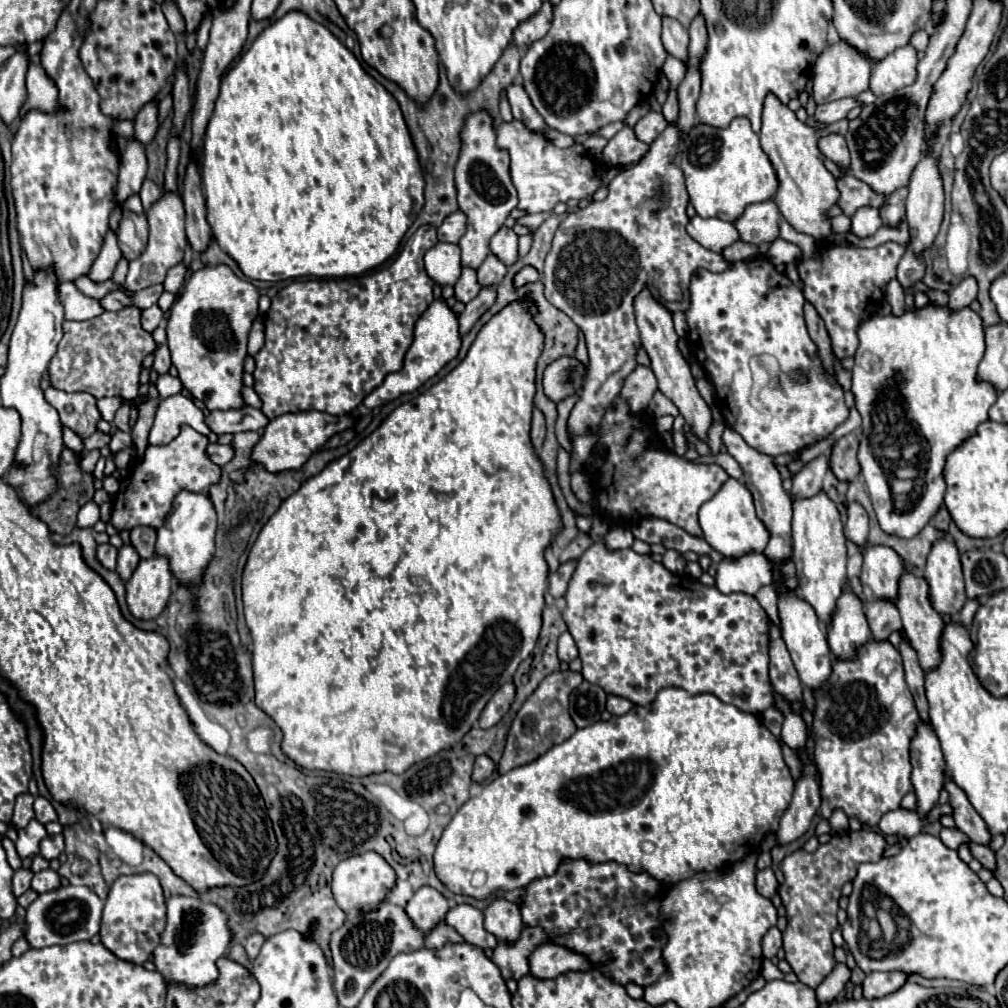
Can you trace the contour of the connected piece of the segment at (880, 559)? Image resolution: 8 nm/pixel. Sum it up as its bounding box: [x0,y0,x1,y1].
[861,545,903,599]

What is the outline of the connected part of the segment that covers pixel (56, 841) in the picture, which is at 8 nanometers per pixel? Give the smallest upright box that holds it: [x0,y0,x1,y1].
[39,835,65,859]

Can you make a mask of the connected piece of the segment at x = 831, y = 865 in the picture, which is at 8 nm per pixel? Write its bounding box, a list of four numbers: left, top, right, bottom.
[779,829,885,989]

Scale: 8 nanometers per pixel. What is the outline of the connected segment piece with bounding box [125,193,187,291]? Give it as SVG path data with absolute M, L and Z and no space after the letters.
M165 193L149 211L147 211L147 221L149 221L149 243L143 255L135 261L129 263L129 273L125 287L131 291L141 291L145 287L157 285L165 281L165 275L169 267L177 265L183 261L183 251L185 251L185 211L183 211L183 201L177 193Z

